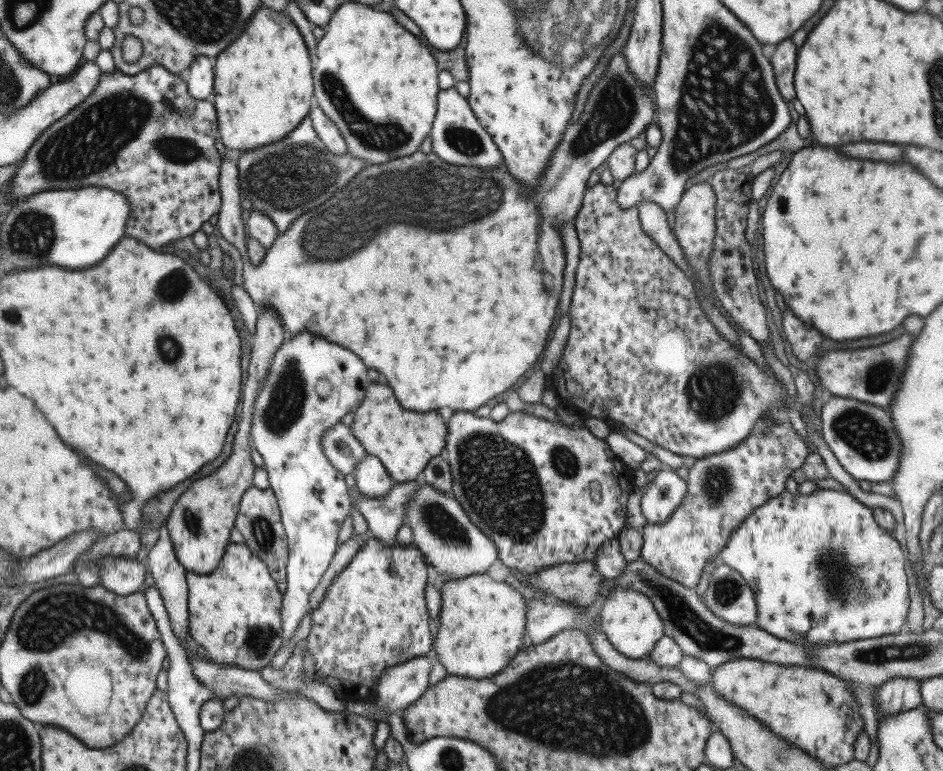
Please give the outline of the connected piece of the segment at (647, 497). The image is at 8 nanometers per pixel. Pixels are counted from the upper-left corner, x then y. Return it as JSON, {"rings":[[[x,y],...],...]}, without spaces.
{"rings":[[[669,468],[657,472],[653,481],[641,487],[641,514],[648,523],[660,523],[667,520],[679,506],[686,491],[686,484]]]}

